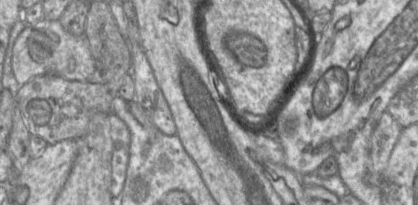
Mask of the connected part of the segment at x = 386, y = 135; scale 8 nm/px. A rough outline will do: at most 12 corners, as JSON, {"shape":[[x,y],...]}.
{"shape":[[384,111],[371,136],[370,173],[383,174],[401,131]]}

